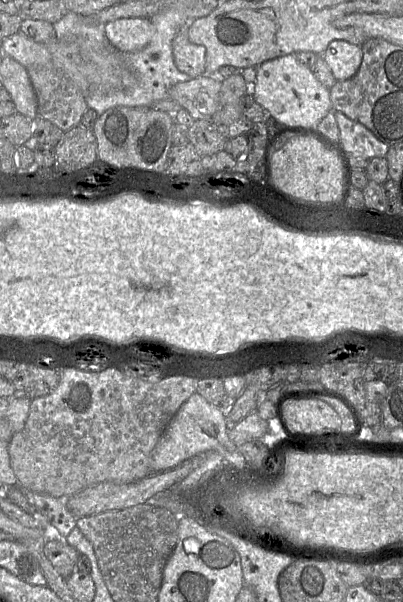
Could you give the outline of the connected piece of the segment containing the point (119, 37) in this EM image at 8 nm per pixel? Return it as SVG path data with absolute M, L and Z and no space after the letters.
M119 18L104 25L110 44L122 52L142 50L154 35L150 18Z

